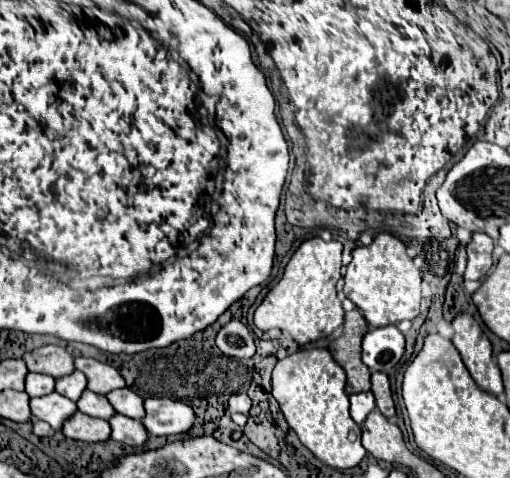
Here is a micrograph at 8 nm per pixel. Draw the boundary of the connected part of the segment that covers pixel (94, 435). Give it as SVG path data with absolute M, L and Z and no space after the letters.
M73 413L73 417L69 417L63 423L61 433L69 439L75 441L87 441L87 443L97 443L97 441L107 441L111 435L111 427L105 419L95 419L89 417L85 413Z

